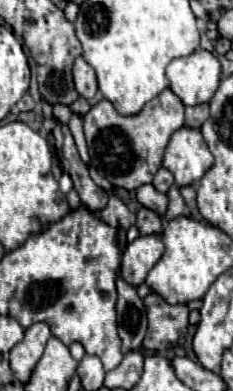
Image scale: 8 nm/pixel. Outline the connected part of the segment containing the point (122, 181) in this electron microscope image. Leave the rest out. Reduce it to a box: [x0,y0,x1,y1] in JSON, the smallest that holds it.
[83,89,183,191]

